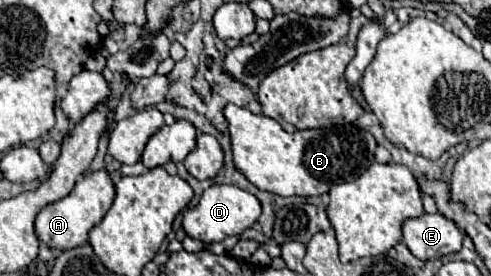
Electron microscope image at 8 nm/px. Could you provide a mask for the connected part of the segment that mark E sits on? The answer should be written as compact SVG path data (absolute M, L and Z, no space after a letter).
M424 214L406 220L402 226L408 250L420 260L434 260L462 248L464 232L442 214Z

